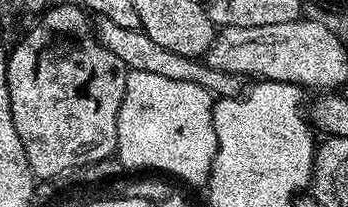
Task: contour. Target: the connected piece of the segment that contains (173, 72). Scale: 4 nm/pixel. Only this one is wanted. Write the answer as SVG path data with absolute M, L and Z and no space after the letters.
M98 18L95 23L95 38L98 43L111 49L111 53L115 53L115 57L119 57L119 61L125 64L129 71L155 73L158 77L168 77L171 81L191 81L191 85L207 89L214 97L240 95L243 90L242 76L211 69L211 65L207 65L200 58L183 57L183 53L163 49L163 45L151 41L151 37L147 37L147 33L140 29L123 29L111 21Z

